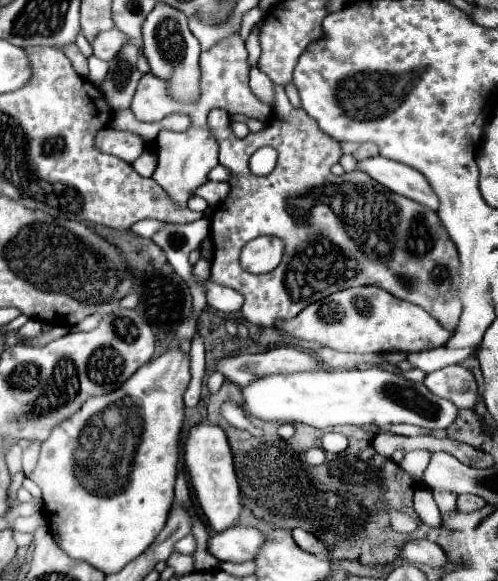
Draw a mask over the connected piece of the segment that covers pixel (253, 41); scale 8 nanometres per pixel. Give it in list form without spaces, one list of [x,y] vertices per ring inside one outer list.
[[[263,23],[257,25],[257,31],[253,31],[247,39],[247,51],[249,51],[249,67],[257,67],[257,61],[259,61],[259,29],[261,29]]]

